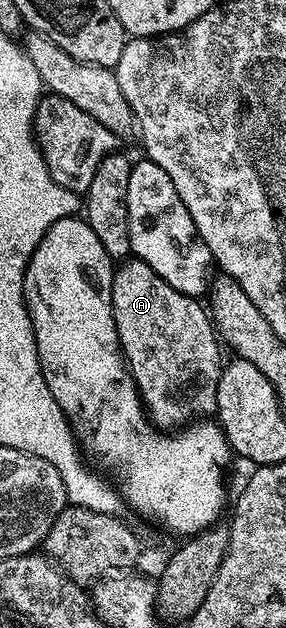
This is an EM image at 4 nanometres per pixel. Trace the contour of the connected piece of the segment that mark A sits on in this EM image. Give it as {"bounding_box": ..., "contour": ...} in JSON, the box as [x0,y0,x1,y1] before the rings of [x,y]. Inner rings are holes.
{"bounding_box":[111,259,223,431],"contour":[[[136,259],[122,260],[114,268],[111,303],[121,354],[125,356],[129,373],[135,379],[141,404],[149,414],[150,421],[162,431],[176,431],[216,414],[217,388],[223,368],[223,345],[208,308],[198,298],[183,295],[183,291],[175,291],[175,287],[159,279],[159,275],[155,275],[147,263]]]}

